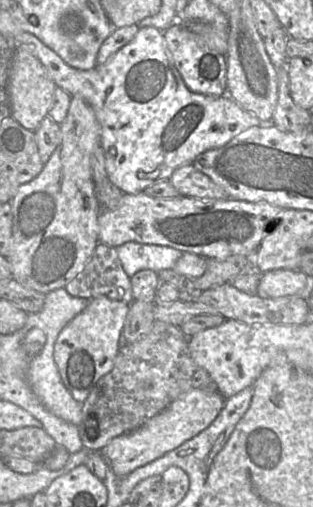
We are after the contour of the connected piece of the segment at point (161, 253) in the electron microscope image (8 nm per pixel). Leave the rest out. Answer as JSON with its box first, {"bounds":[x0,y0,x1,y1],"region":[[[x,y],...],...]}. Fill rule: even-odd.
{"bounds":[116,241,183,277],"region":[[[134,241],[116,247],[123,270],[129,277],[141,270],[156,272],[173,269],[183,252],[168,246]]]}

